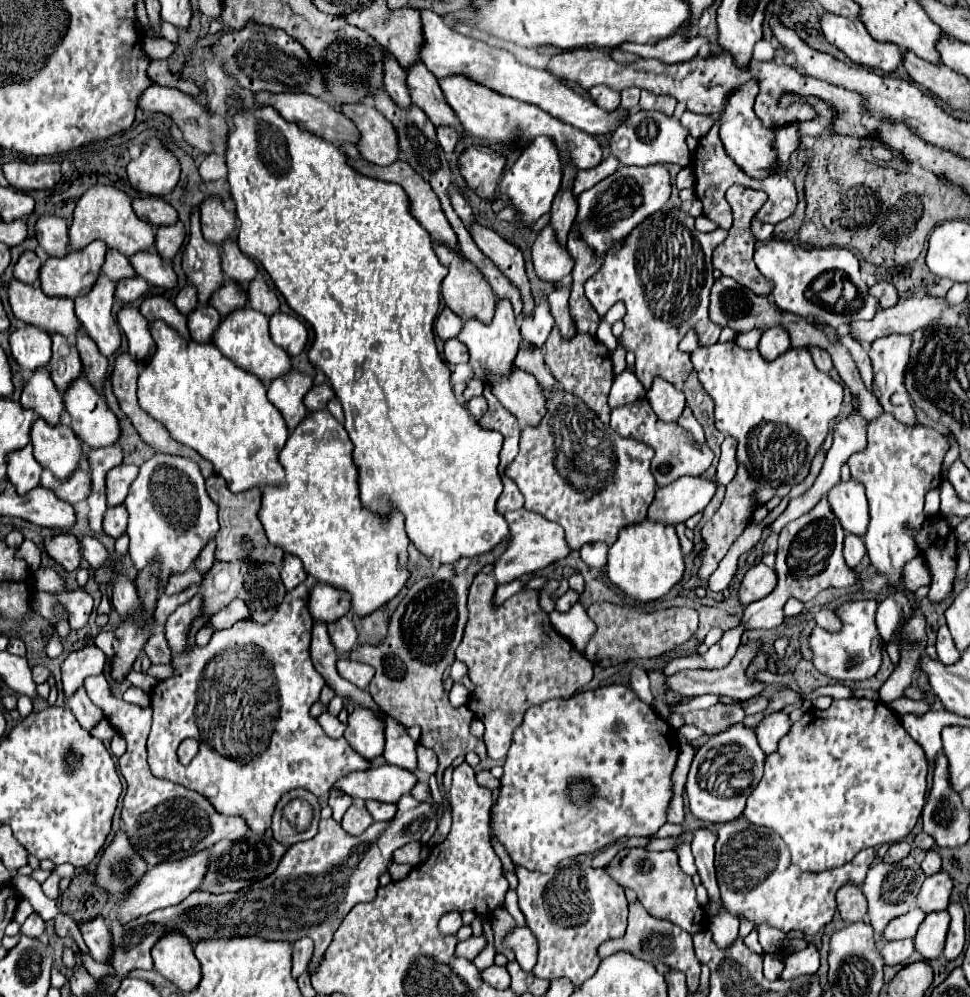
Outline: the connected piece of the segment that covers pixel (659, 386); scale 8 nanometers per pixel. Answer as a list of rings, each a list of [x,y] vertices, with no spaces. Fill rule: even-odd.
[[[659,377],[653,381],[653,387],[649,389],[647,399],[649,399],[653,411],[657,413],[657,417],[665,423],[677,421],[685,409],[683,391],[675,389],[669,381],[659,379]]]

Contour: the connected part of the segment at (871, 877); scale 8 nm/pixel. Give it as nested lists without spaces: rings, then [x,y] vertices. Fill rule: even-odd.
[[[915,851],[899,863],[893,863],[893,865],[877,863],[869,869],[861,889],[863,889],[863,895],[867,897],[869,921],[871,921],[871,927],[877,935],[883,933],[883,929],[887,927],[887,923],[891,919],[895,919],[899,915],[905,915],[911,907],[915,907],[915,895],[917,895],[923,881],[925,881],[925,873],[919,867],[919,859],[915,857]],[[911,887],[913,887],[913,891],[911,891]]]

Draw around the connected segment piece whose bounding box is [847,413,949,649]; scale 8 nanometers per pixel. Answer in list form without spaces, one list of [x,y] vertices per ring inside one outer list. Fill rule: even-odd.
[[[883,413],[883,417],[867,427],[867,451],[857,453],[847,461],[851,477],[865,487],[869,499],[871,523],[865,533],[867,555],[871,565],[877,567],[877,573],[889,581],[889,593],[877,607],[877,629],[887,643],[899,635],[899,649],[909,645],[909,641],[903,639],[903,629],[913,617],[913,603],[905,589],[901,589],[899,575],[905,563],[919,553],[915,531],[919,531],[927,519],[923,513],[925,489],[931,491],[941,485],[941,465],[947,449],[947,439],[939,431],[925,425],[907,427],[897,423],[893,415]]]

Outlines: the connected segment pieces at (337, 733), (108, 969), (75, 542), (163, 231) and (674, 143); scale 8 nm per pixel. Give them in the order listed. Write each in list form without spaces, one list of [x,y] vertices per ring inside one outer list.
[[[323,711],[323,713],[317,717],[317,721],[319,721],[319,725],[323,727],[323,731],[325,731],[331,739],[339,739],[339,737],[343,737],[345,725],[341,725],[337,717],[333,717],[333,715],[329,715],[327,711]]]
[[[81,955],[81,959],[83,966],[97,980],[114,973],[114,968],[110,964],[96,962],[90,955]]]
[[[59,533],[59,535],[45,541],[45,549],[67,571],[79,569],[83,557],[81,557],[81,543],[77,537],[69,535],[69,533]]]
[[[177,221],[175,225],[169,225],[169,227],[159,227],[157,237],[155,237],[155,249],[163,259],[171,261],[179,253],[183,239],[185,239],[185,229],[183,229],[181,221]]]
[[[639,111],[627,117],[627,153],[619,153],[617,159],[623,165],[655,165],[655,163],[677,163],[681,167],[689,165],[689,149],[685,145],[687,129],[675,117],[667,117],[659,111]]]

